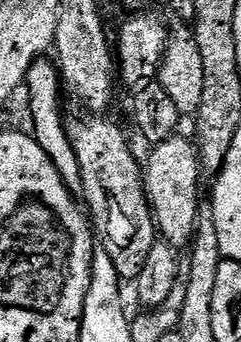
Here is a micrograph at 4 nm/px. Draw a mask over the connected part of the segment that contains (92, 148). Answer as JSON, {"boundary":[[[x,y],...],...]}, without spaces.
{"boundary":[[[98,113],[85,114],[66,119],[66,132],[82,173],[81,192],[86,195],[84,203],[89,218],[96,224],[101,250],[112,257],[118,278],[134,281],[140,269],[144,269],[148,253],[152,253],[160,239],[154,213],[150,210],[150,200],[146,198],[144,167],[140,159],[134,156],[125,133],[112,120],[102,119],[106,117]]]}

